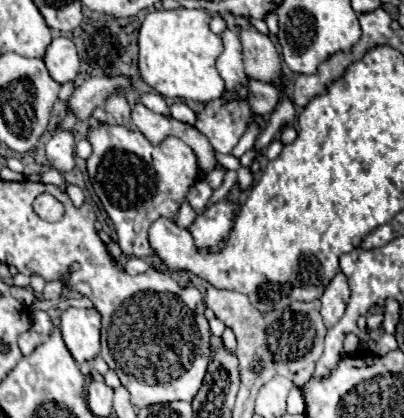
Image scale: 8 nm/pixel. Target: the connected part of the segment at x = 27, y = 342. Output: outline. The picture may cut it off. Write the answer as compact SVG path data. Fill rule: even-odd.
M30 328L28 332L24 332L24 334L20 336L20 340L18 340L18 344L20 344L20 350L22 350L22 354L24 354L24 356L32 354L32 352L34 352L34 348L42 344L42 340L44 340L44 338L42 338L42 336L38 334L38 332L34 332L32 328Z

